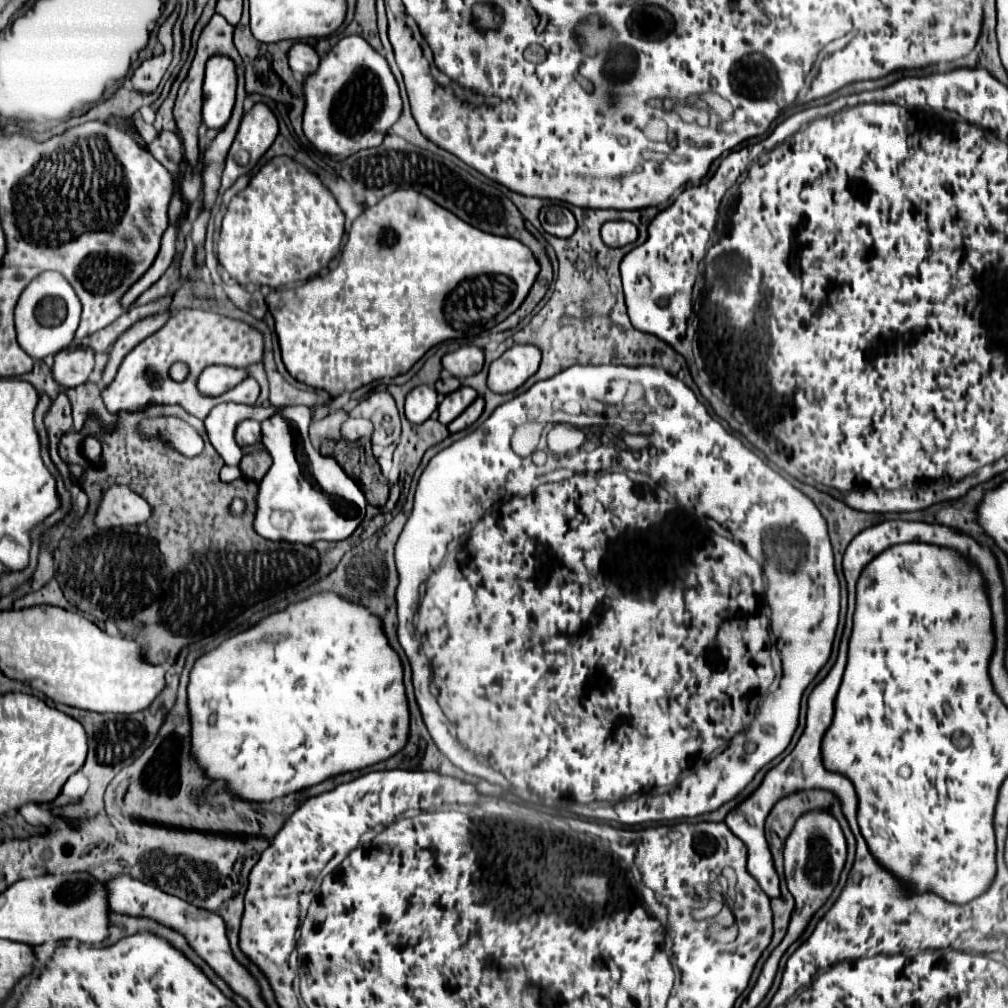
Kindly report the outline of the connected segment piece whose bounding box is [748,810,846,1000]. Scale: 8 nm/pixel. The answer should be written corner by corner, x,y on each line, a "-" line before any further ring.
828,810
804,812
796,820
796,824
794,824
794,828
792,828
792,832
790,832
790,836
786,838
786,844
784,844
784,874
786,874
788,890
796,900
796,908
792,912
790,926
788,926
788,932
784,936
784,940
768,956
768,960
766,960
766,964
764,964
760,976
758,976
758,982
752,988
748,1000
764,1000
764,996
768,994
768,990
774,982
774,976
776,976
778,962
780,962
782,954
804,932
812,914
828,900
828,896
832,894
832,890
834,890
834,886
840,878
844,862
846,862
846,840
844,840
844,834
842,834
842,828
840,828
838,820

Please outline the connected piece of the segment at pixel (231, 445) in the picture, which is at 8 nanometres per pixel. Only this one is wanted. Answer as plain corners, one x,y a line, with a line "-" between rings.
228,402
228,404
218,404
210,412
210,416
204,420
206,432
208,432
212,446
216,448
216,452
226,462
226,466
238,466
240,460
242,460
242,450
234,439
236,424
246,420
246,418
264,422
266,418
274,416
278,410
280,408
276,408
276,406
270,406
270,408
264,408
264,406
254,408
252,406
250,408
250,406
244,406
244,404

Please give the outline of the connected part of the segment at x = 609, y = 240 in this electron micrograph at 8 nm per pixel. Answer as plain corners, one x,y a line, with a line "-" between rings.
614,220
614,222
606,222
602,226
602,240
610,248
632,244
636,238
638,238
638,230
632,222

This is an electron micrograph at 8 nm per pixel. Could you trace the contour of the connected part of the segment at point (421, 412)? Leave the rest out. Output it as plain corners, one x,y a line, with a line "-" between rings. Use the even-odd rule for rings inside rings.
416,386
406,396
406,418
414,424
422,424
422,420
428,420
432,412
438,406
438,392
432,386

